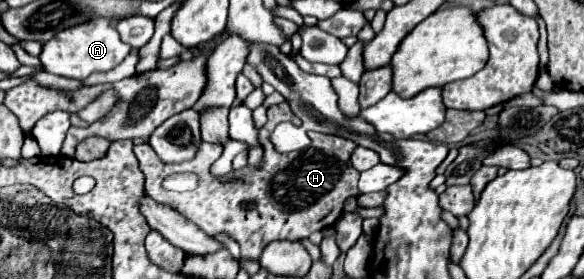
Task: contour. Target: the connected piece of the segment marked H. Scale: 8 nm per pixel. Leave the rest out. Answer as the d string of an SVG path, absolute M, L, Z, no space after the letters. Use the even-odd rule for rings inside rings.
M280 103L280 105L272 105L268 109L268 121L266 125L260 129L260 141L264 145L264 163L260 169L254 167L244 167L240 171L232 171L220 179L216 179L210 173L210 165L222 155L222 147L220 145L212 145L212 143L202 143L196 157L192 161L180 163L180 165L164 165L154 149L146 143L142 145L134 145L134 155L140 163L140 171L146 177L146 193L162 203L168 205L172 209L176 209L182 217L186 217L188 221L196 223L204 233L208 235L216 235L216 233L228 233L230 237L234 237L240 247L242 247L242 255L248 259L258 259L260 251L264 249L264 245L268 245L270 241L276 239L304 239L310 237L314 231L320 231L324 227L330 227L336 223L336 219L342 213L342 205L348 197L360 197L358 191L358 171L352 169L350 165L350 155L356 149L356 143L338 135L330 135L330 133L316 133L310 131L312 143L308 149L304 151L292 151L292 153L278 153L274 149L274 145L270 143L270 133L274 131L274 127L282 121L294 121L296 125L302 125L302 121L292 113L288 103ZM180 171L192 171L198 175L198 187L194 191L184 191L184 193L174 193L174 191L166 191L162 189L162 179L170 173L180 173Z

